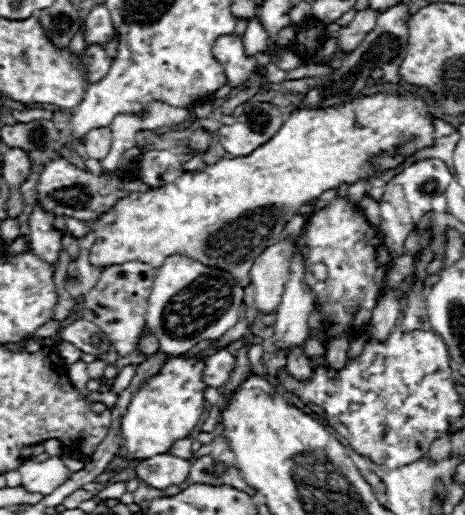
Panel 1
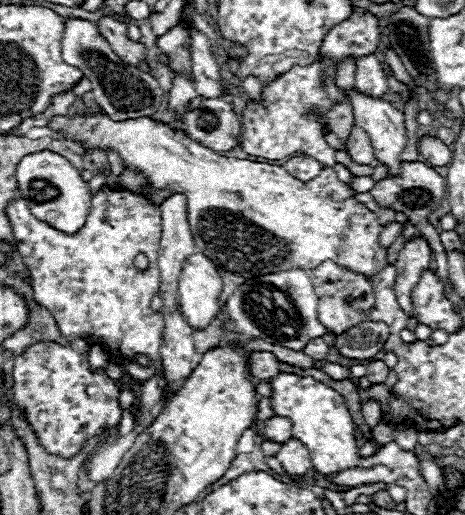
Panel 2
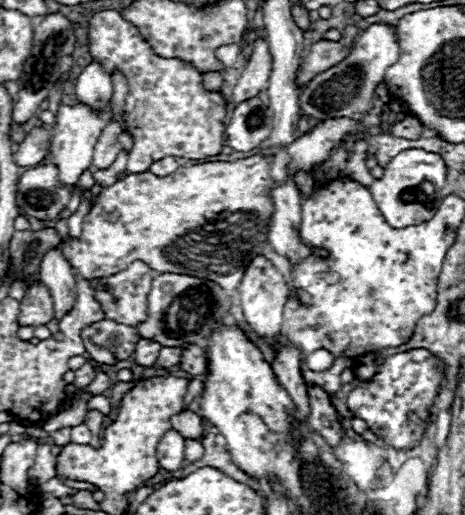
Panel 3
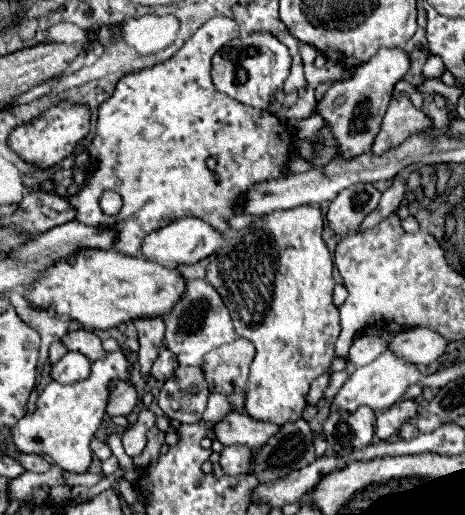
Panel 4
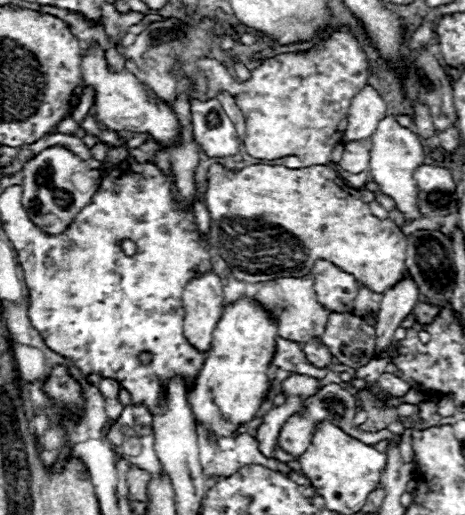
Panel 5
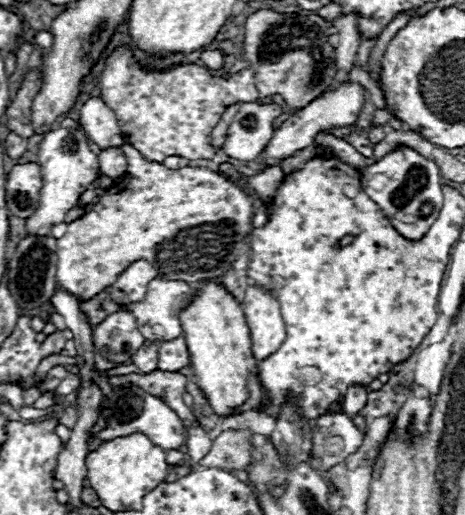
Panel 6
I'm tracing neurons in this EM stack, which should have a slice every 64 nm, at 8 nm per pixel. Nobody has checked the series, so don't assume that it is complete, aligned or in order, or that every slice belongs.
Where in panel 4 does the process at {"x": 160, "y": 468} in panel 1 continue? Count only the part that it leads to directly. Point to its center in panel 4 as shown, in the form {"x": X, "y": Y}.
{"x": 71, "y": 367}

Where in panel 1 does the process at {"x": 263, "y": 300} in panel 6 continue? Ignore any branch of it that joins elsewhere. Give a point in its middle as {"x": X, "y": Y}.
{"x": 270, "y": 273}

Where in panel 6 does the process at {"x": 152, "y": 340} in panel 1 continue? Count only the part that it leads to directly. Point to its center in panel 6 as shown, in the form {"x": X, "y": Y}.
{"x": 147, "y": 359}

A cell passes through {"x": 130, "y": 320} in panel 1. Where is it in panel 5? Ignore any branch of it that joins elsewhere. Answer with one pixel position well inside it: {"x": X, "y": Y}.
{"x": 335, "y": 291}

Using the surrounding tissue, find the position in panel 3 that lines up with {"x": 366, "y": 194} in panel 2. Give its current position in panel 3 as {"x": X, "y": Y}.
{"x": 98, "y": 194}

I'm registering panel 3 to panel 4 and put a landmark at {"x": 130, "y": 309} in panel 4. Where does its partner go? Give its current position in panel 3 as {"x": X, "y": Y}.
{"x": 211, "y": 369}

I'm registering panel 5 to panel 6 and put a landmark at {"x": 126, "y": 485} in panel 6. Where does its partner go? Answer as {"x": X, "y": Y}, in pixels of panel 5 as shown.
{"x": 338, "y": 485}

